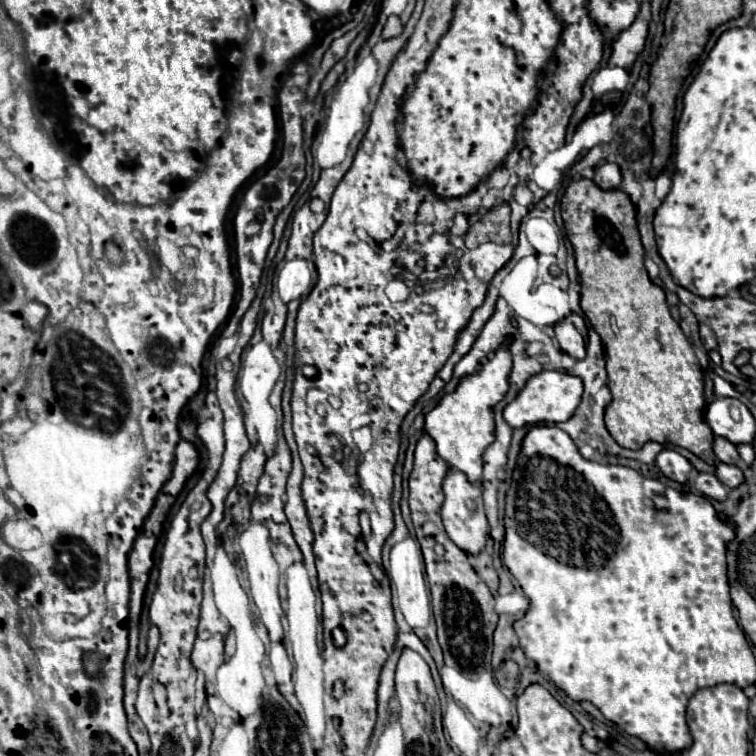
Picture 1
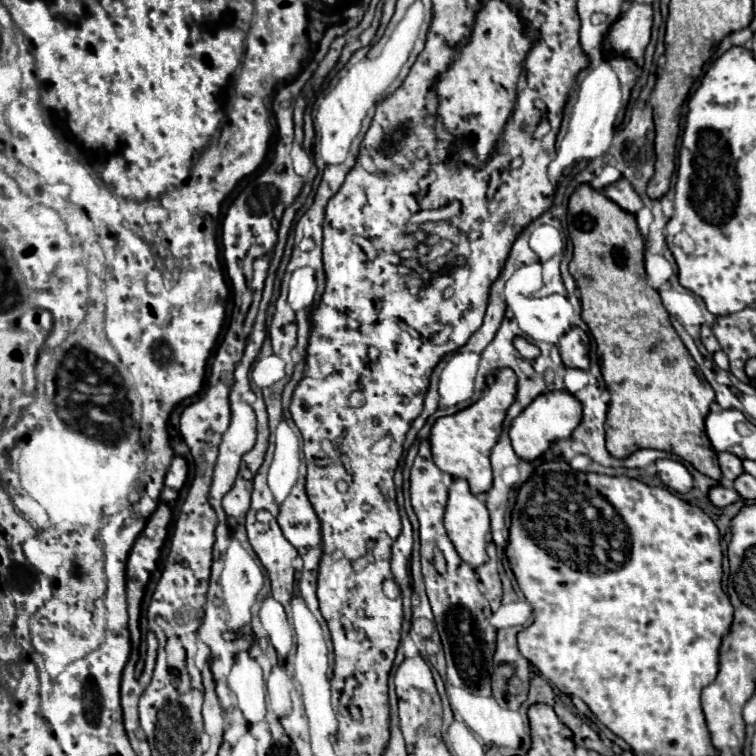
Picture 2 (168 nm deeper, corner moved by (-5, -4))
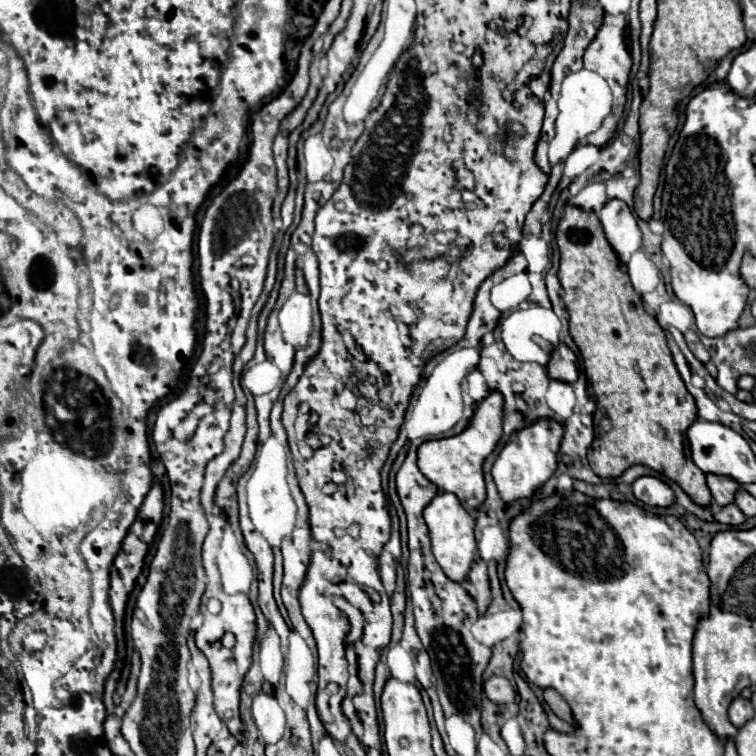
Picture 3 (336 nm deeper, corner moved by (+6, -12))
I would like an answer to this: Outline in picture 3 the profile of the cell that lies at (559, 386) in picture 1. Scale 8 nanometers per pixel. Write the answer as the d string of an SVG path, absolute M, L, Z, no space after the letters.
M537 420L537 424L525 426L515 442L509 442L493 464L493 480L503 502L511 504L521 498L533 498L541 492L543 484L557 470L557 452L563 436L563 426L555 420Z

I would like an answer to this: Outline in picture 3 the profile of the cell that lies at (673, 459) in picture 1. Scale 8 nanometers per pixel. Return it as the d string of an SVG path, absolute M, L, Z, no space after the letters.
M643 476L633 482L633 496L647 506L667 508L673 504L673 490L659 476Z

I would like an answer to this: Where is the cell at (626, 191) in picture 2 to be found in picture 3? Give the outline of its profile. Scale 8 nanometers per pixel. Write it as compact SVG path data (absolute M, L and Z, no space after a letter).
M611 200L601 208L599 220L603 224L609 244L617 254L619 268L627 272L627 262L631 254L641 248L641 230L629 206L623 200Z

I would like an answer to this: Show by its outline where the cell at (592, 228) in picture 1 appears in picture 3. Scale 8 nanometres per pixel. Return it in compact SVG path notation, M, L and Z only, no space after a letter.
M565 206L565 216L559 222L555 236L561 252L561 266L557 276L565 292L563 302L569 312L569 332L583 356L585 374L591 382L591 394L595 396L597 404L593 414L595 440L587 454L591 470L599 478L619 478L629 466L643 464L677 482L695 504L711 506L713 498L709 496L709 488L705 488L705 474L685 454L683 436L689 424L693 424L697 418L693 396L689 396L681 376L677 376L677 368L673 364L661 326L651 314L645 312L639 294L631 288L629 276L619 270L617 256L605 238L599 218L595 212Z

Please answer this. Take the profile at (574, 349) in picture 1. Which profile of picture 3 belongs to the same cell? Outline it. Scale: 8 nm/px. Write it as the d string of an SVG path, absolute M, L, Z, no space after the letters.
M559 344L551 352L551 360L547 362L547 372L549 372L549 378L553 378L553 380L573 384L577 380L577 374L579 374L575 354L565 344Z

